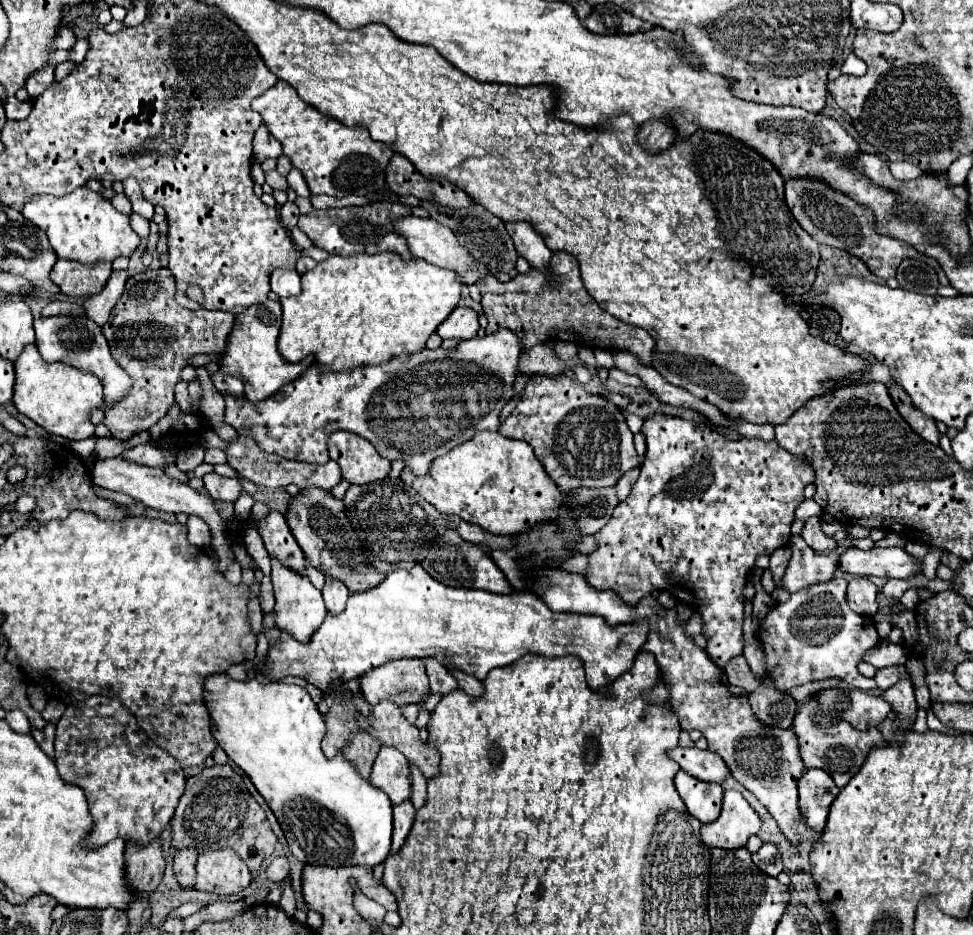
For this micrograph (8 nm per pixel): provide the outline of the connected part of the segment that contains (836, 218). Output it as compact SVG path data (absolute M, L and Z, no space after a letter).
M803 178L803 180L787 180L785 182L785 198L787 198L787 206L791 210L791 214L795 216L795 220L801 224L801 228L815 238L819 244L829 244L835 248L843 248L845 252L849 252L851 256L857 256L859 260L863 260L875 276L887 280L893 278L901 260L903 258L917 258L923 262L929 262L929 266L937 272L939 282L945 286L949 284L943 268L939 266L937 260L927 258L923 254L919 254L913 246L889 238L889 236L879 236L875 232L875 218L869 214L867 208L855 204L851 198L847 198L841 192L833 192L825 182L813 180L813 178Z

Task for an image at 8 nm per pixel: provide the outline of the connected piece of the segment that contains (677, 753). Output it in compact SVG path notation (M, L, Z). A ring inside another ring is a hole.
M695 746L671 748L671 750L667 750L667 756L671 760L675 760L681 766L681 770L689 772L691 776L695 776L703 782L721 784L729 772L725 762L721 760L721 756L717 756L715 752L709 752L709 750L699 750Z

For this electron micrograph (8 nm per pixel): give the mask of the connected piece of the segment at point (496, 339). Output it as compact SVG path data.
M499 330L483 338L465 340L453 350L423 348L417 354L401 354L383 366L359 366L343 372L323 372L313 366L261 404L225 396L225 424L233 426L239 434L251 436L265 452L311 464L325 464L329 460L327 438L335 430L349 430L369 440L383 458L391 462L403 460L405 468L415 476L427 476L437 456L467 442L479 430L499 430L499 412L513 396L521 350L511 330Z

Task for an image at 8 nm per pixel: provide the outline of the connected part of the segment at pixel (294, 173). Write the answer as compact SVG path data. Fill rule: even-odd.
M293 168L293 170L287 174L287 182L289 182L289 186L297 192L297 196L303 196L303 198L309 198L309 196L311 196L311 192L309 192L309 188L307 188L307 184L305 184L305 178L303 178L303 174L301 174L297 168Z

